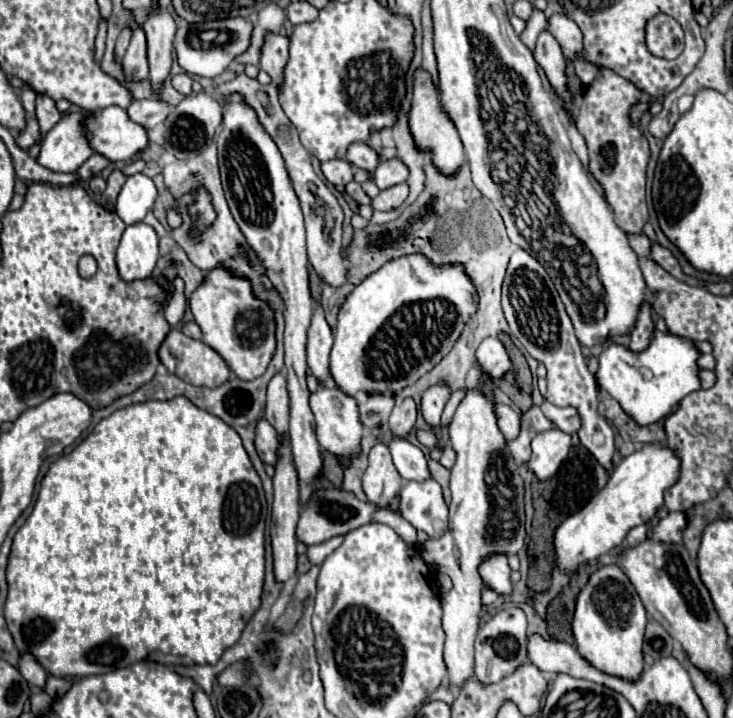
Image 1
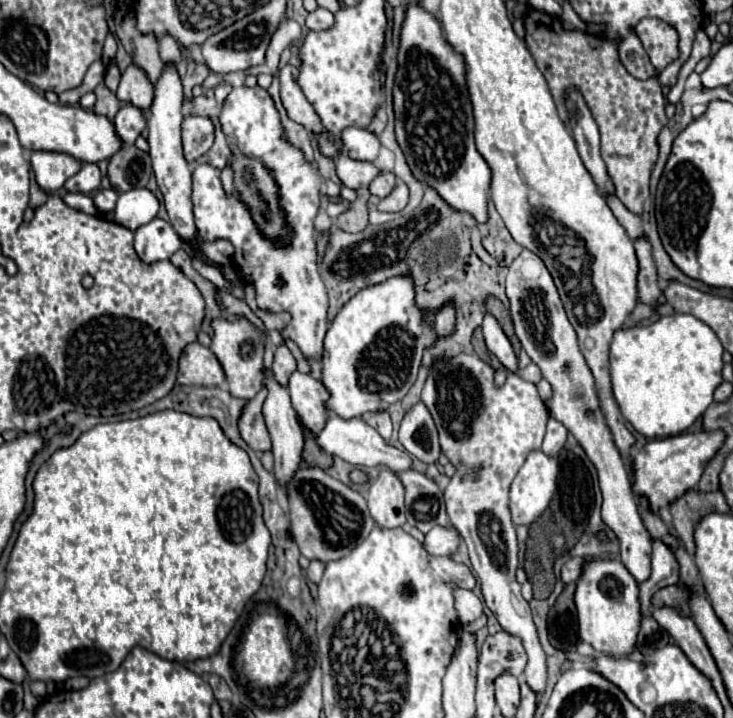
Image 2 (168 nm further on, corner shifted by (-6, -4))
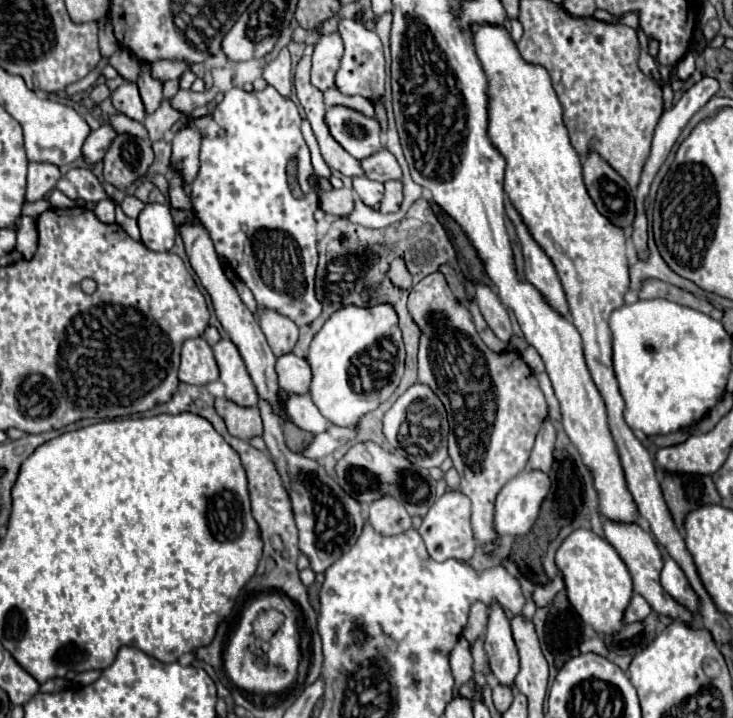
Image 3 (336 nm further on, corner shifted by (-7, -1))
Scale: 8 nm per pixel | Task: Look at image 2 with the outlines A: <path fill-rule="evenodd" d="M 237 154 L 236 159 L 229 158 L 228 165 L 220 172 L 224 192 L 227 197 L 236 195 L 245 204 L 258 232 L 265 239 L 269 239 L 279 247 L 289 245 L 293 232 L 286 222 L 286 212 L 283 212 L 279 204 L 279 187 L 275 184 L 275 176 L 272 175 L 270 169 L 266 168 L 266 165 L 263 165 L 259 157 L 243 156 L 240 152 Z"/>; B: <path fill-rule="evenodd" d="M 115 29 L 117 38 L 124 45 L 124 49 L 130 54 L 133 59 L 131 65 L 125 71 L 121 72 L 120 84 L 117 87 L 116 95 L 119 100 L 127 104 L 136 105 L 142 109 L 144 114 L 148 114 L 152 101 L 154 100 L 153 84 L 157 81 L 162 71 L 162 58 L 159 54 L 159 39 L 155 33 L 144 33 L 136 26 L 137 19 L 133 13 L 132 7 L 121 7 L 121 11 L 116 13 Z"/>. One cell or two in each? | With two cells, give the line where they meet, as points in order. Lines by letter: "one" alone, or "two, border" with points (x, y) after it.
A: two, border (228, 165), (233, 172), (232, 192), (234, 194)
B: two, border (132, 62), (144, 72), (153, 83)

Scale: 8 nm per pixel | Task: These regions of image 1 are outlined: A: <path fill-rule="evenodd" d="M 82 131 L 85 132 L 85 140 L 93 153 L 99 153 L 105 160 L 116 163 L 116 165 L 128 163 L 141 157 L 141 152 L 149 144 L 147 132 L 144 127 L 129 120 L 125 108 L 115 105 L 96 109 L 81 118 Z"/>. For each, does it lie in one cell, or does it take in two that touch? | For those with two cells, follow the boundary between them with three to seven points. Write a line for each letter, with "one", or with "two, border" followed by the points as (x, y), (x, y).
A: one

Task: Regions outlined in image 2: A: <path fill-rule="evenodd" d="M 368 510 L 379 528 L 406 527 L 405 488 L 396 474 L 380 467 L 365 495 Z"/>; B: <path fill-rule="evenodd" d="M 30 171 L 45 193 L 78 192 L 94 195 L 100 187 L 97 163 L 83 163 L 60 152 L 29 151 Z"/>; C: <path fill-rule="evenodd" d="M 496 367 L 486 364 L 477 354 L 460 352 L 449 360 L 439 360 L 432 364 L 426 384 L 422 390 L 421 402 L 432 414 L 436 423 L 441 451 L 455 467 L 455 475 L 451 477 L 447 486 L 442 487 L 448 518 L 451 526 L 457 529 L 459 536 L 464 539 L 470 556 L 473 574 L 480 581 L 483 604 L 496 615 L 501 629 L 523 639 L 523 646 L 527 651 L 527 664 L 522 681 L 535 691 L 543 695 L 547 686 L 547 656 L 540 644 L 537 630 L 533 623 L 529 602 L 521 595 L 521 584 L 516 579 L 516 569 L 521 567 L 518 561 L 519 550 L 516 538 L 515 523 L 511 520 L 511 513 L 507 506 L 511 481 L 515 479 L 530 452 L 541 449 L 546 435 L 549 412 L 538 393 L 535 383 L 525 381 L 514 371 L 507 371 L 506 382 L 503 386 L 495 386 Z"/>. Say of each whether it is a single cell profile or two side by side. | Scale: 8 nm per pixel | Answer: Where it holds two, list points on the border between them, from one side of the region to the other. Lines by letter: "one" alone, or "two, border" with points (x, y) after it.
A: one
B: two, border (83, 163), (63, 184), (63, 190)
C: one

